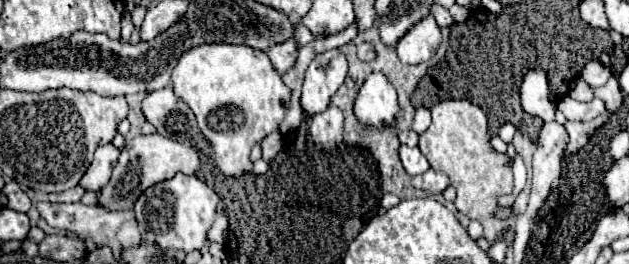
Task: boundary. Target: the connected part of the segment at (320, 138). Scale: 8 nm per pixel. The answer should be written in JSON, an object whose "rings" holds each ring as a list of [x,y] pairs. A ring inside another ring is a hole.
{"rings":[[[329,106],[325,112],[313,116],[309,134],[315,146],[323,150],[335,150],[335,146],[339,146],[343,140],[343,112],[335,106]]]}

